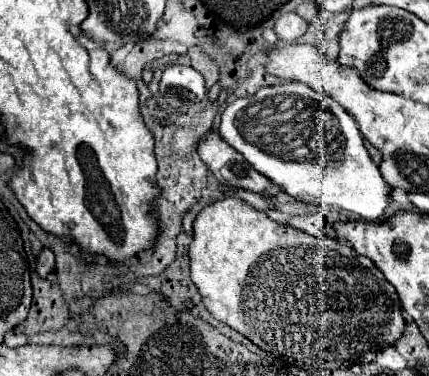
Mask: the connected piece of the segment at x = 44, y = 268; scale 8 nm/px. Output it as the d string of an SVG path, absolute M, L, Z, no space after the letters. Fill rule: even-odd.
M44 248L44 250L42 250L42 254L38 256L38 266L36 266L36 272L38 272L38 276L46 278L52 270L54 270L54 252Z

